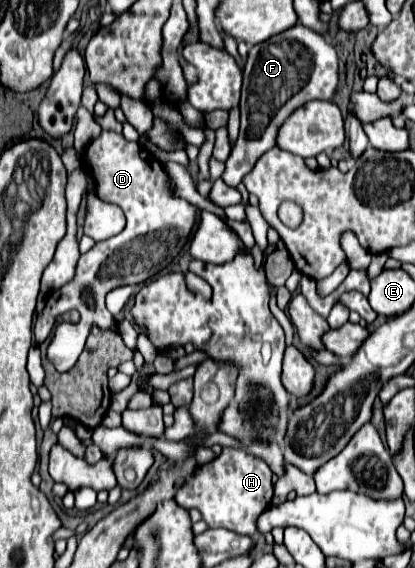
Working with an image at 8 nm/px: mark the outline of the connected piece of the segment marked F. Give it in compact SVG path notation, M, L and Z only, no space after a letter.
M296 25L264 43L250 49L244 65L244 85L240 101L240 137L226 161L222 179L236 187L242 177L254 167L266 149L276 147L282 121L312 99L332 101L338 87L338 55L334 45L320 33Z

